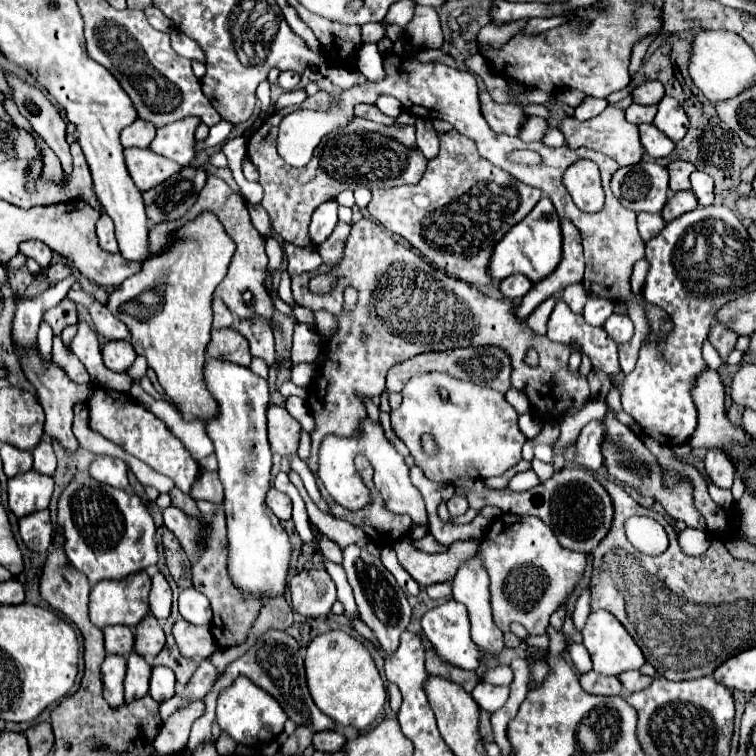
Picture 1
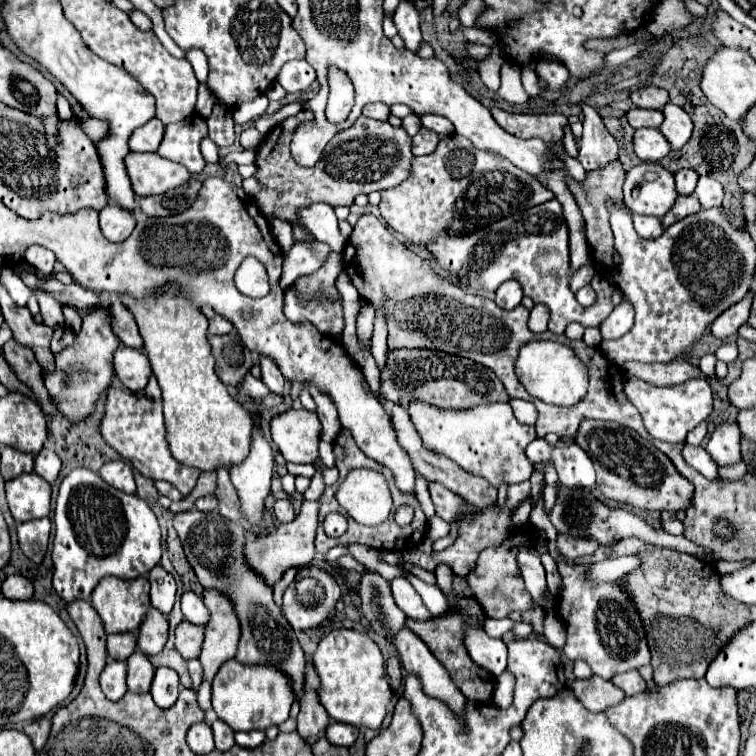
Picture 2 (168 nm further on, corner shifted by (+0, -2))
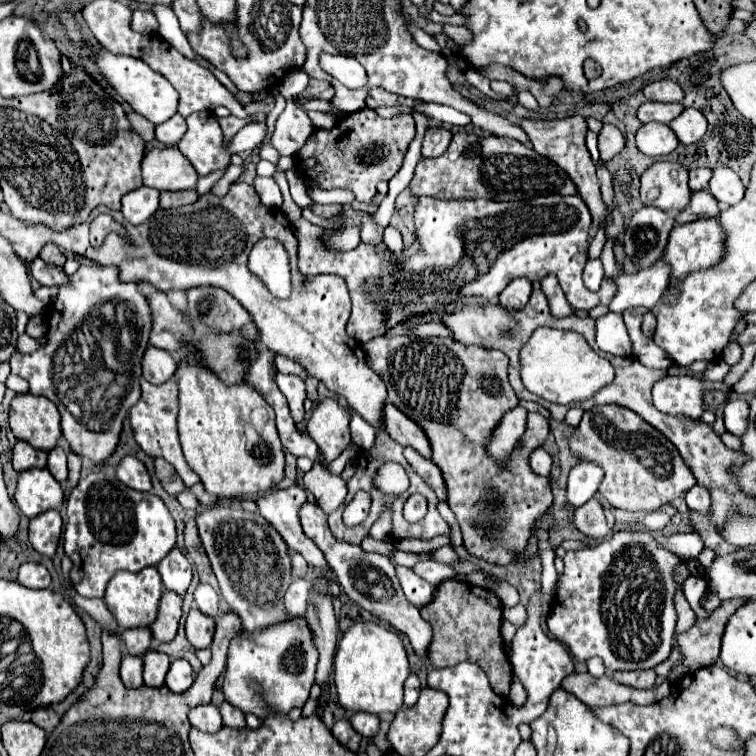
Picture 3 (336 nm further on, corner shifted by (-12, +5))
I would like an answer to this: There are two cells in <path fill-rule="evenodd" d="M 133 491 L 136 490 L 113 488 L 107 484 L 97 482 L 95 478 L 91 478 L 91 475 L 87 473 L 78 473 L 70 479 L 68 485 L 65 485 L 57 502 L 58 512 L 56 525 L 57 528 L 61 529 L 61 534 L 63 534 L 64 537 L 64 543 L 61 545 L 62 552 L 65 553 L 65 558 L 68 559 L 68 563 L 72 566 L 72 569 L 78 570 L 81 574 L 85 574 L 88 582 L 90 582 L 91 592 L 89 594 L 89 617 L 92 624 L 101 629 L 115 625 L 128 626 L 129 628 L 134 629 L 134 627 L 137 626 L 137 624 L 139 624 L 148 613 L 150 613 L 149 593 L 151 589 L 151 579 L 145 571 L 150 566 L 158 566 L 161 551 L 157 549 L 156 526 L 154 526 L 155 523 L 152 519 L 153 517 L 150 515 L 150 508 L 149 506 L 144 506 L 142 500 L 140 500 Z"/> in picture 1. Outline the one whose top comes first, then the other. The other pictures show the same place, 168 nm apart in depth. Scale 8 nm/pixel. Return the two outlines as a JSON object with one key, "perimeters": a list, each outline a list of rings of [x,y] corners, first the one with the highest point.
{"perimeters":[[[[78,473],[70,479],[68,485],[65,485],[64,490],[62,490],[59,495],[57,502],[58,512],[56,525],[57,528],[61,529],[61,534],[63,534],[64,537],[64,543],[61,545],[62,552],[65,553],[65,558],[68,559],[68,563],[72,566],[72,569],[78,570],[81,574],[85,574],[85,577],[91,585],[96,585],[97,582],[104,580],[121,580],[121,578],[127,578],[127,576],[130,576],[131,574],[146,571],[146,569],[150,566],[158,566],[161,551],[157,549],[156,526],[154,526],[154,520],[150,515],[149,506],[144,506],[144,504],[142,504],[142,500],[140,500],[133,491],[136,490],[113,488],[107,484],[97,482],[95,478],[91,478],[91,475],[87,473]]],[[[147,572],[131,574],[121,580],[104,580],[91,585],[89,594],[89,617],[97,628],[123,625],[134,629],[150,613],[149,593],[151,579]]]]}

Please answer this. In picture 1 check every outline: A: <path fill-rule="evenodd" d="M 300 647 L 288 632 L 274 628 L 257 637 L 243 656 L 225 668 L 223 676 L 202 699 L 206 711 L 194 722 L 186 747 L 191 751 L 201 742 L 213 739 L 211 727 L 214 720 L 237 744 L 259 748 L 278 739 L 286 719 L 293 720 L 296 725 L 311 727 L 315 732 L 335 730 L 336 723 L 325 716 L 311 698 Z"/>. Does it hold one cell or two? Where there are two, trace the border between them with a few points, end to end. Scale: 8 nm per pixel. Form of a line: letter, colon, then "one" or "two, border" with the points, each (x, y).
A: two, border (288, 718), (265, 689), (249, 677), (240, 675), (218, 692), (215, 719)

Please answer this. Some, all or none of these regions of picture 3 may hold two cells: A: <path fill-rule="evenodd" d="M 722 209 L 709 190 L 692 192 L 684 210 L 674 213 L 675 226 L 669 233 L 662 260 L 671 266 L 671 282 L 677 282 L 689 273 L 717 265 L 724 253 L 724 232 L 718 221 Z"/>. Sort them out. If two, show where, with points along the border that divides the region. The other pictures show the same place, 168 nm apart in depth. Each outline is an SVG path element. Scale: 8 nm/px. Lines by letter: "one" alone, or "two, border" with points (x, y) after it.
A: two, border (717, 218), (712, 217), (675, 224)

